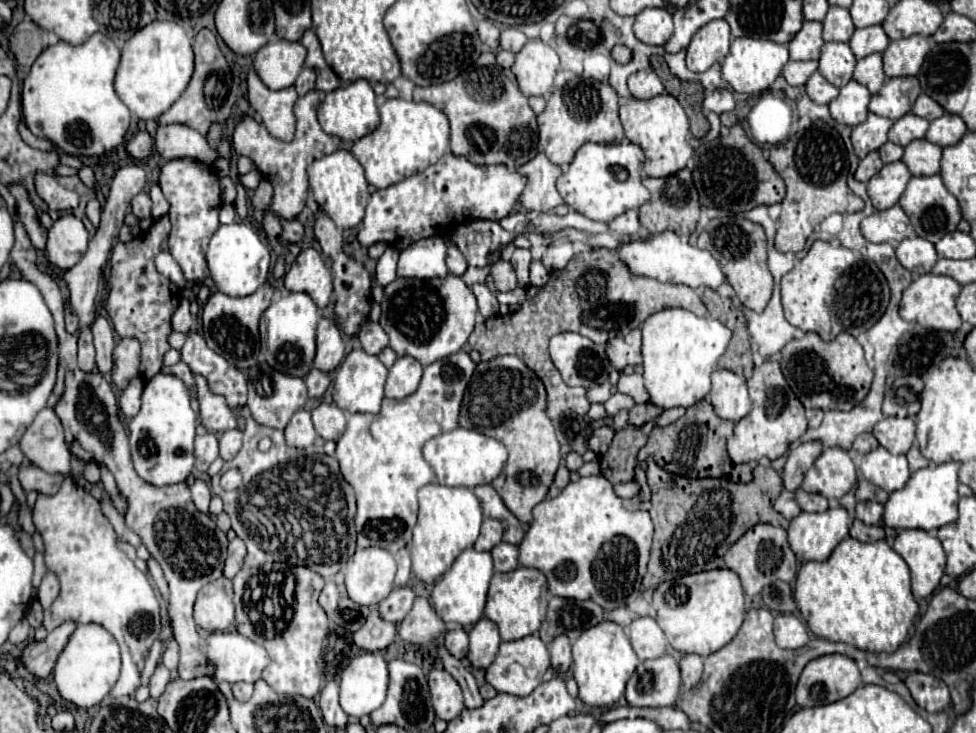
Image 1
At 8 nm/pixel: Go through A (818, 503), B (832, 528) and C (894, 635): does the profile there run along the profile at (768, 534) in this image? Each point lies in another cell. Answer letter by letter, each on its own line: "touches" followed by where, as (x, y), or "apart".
A: apart
B: touches (791, 548)
C: touches (797, 572)

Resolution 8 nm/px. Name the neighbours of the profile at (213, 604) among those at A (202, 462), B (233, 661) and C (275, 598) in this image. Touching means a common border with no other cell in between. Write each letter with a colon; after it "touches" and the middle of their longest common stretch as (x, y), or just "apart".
A: apart
B: touches (217, 630)
C: touches (233, 603)

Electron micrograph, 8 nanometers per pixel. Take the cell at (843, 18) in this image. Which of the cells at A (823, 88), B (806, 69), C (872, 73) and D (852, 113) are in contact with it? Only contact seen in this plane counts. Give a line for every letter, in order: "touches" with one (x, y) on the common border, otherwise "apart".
A: apart
B: apart
C: apart
D: apart

